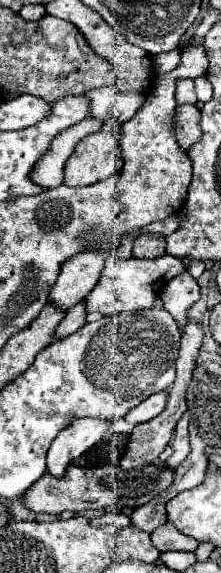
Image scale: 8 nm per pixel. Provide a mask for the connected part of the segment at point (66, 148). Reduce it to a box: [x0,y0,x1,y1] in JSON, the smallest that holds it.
[31,119,103,189]

